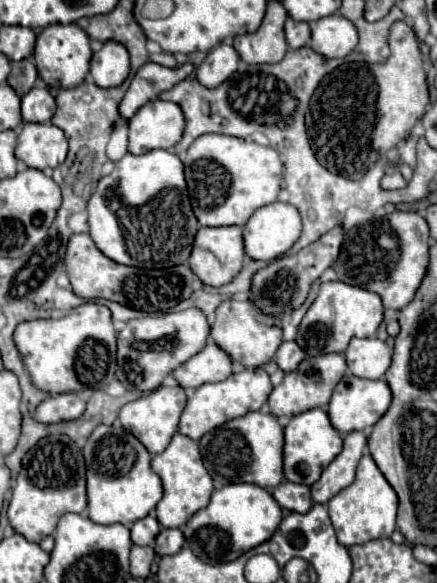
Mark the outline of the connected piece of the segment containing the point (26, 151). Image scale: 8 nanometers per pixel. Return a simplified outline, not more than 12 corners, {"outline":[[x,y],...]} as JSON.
{"outline":[[26,122],[16,158],[36,170],[64,162],[68,140],[54,124]]}

